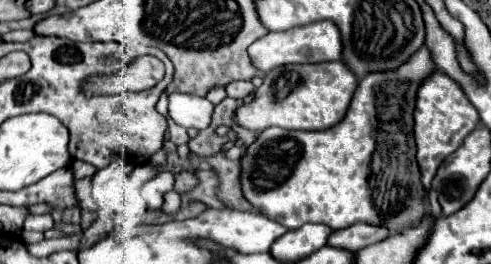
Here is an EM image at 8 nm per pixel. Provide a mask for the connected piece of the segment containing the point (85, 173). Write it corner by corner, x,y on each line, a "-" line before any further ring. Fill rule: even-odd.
74,162
72,164
72,174
74,174
74,182
76,180
80,180
80,178
88,178
88,176
92,176
96,172
96,168
94,166
90,166
90,164
86,164
86,162

